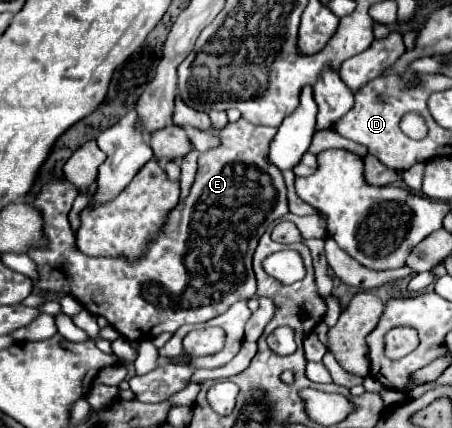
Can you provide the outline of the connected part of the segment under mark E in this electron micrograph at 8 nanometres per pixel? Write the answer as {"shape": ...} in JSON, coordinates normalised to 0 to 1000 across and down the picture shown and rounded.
{"shape":[[[529,278],[524,287],[507,287],[498,301],[476,311],[489,320],[489,343],[440,367],[440,395],[418,460],[374,498],[356,549],[330,572],[330,586],[303,614],[281,614],[277,605],[192,605],[192,596],[179,596],[179,586],[166,577],[166,549],[148,516],[162,460],[170,460],[170,442],[153,437],[144,418],[108,423],[73,474],[95,493],[100,549],[108,558],[104,582],[64,586],[64,600],[86,629],[86,657],[77,671],[162,689],[192,727],[232,741],[285,797],[334,797],[365,773],[387,778],[409,755],[454,755],[498,731],[520,703],[555,699],[569,680],[564,638],[555,629],[564,577],[586,544],[591,521],[635,498],[626,409],[595,376],[595,334],[604,329],[613,297],[560,292],[542,278]]]}

